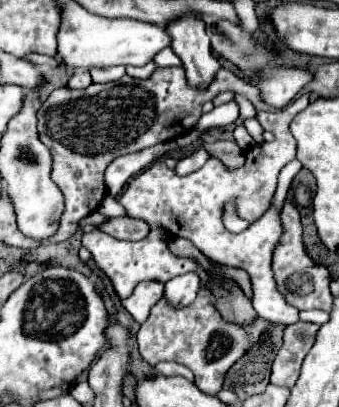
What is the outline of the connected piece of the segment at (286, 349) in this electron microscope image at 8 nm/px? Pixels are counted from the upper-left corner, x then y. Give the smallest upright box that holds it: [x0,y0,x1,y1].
[271,322,319,388]

